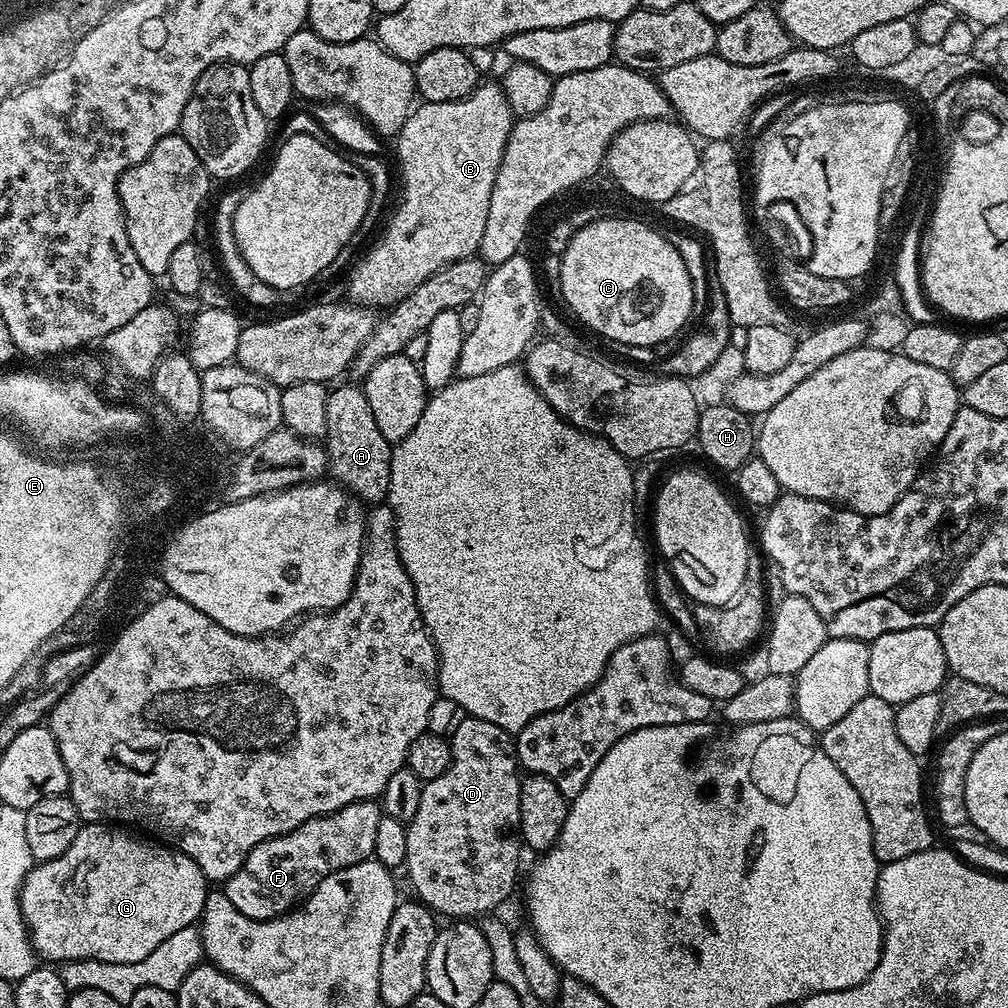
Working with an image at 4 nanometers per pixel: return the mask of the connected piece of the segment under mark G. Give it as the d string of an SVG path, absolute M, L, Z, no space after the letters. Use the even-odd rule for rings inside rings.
M85 823L78 830L78 838L70 842L62 855L33 863L20 887L20 909L32 949L41 961L142 962L142 958L158 950L170 934L178 934L178 930L191 928L199 921L204 913L210 882L202 874L198 862L177 848L147 839L139 840L128 832L131 831L117 830L107 823Z

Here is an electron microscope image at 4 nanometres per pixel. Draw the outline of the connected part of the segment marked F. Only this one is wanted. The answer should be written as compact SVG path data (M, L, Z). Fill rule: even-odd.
M359 800L329 816L307 820L285 836L271 836L250 849L243 866L223 881L224 896L246 918L255 920L273 920L292 911L307 900L322 878L372 856L381 815L382 809L376 800Z

